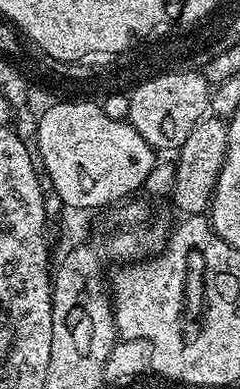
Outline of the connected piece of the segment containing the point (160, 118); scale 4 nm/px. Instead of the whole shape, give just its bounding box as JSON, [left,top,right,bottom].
[129,67,212,151]

